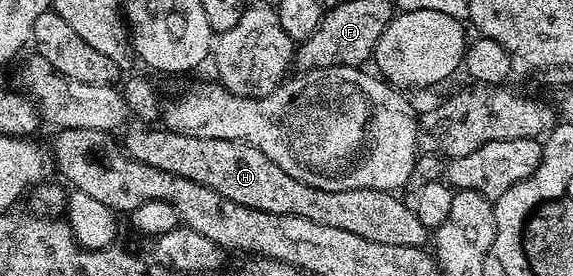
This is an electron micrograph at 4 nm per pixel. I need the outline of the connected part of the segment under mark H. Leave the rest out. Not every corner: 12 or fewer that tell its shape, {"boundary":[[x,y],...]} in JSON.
{"boundary":[[142,128],[130,157],[380,244],[430,231],[393,191],[328,192],[247,142]]}

